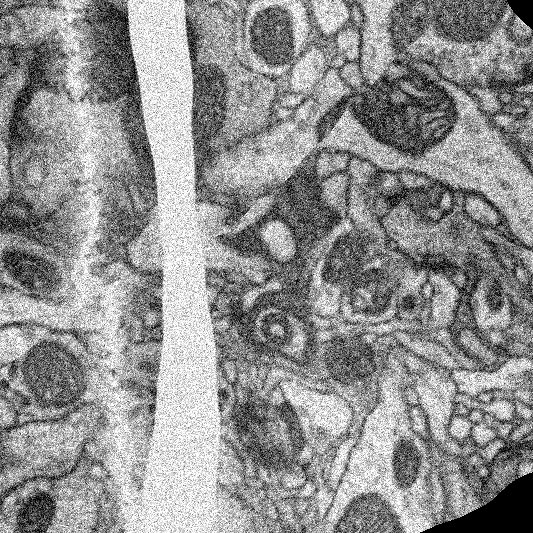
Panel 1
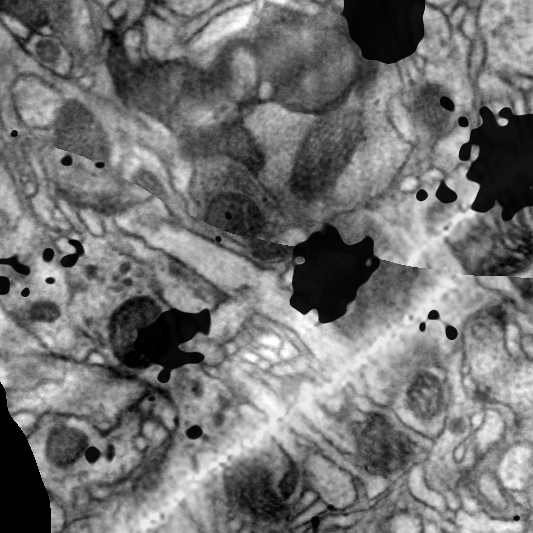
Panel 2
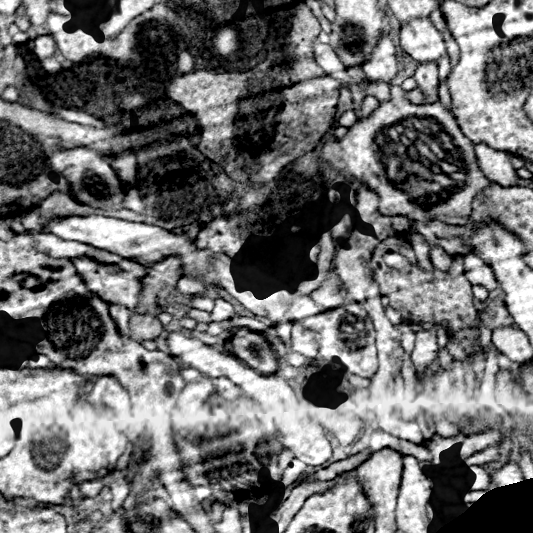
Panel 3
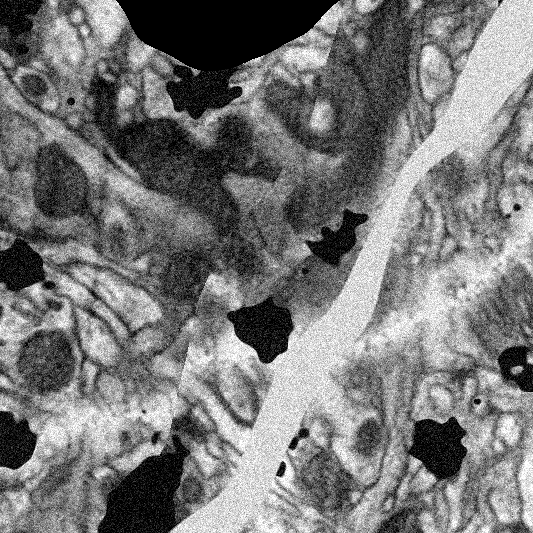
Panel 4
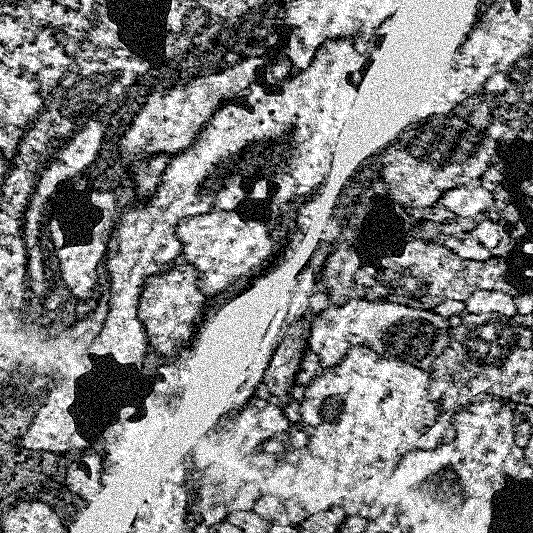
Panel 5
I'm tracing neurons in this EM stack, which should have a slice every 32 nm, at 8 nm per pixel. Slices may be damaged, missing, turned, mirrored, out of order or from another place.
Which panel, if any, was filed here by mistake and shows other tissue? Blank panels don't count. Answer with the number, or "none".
5

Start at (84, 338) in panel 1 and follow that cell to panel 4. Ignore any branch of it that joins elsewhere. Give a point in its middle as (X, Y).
(90, 371)

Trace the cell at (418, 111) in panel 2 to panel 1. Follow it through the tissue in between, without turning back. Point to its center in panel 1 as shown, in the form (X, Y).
(277, 32)

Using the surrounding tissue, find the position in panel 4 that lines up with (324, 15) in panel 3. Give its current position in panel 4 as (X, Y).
(417, 126)

